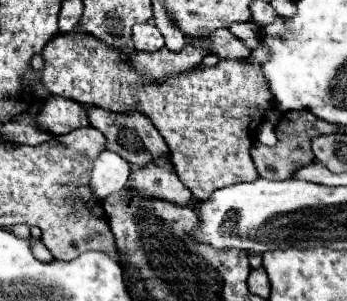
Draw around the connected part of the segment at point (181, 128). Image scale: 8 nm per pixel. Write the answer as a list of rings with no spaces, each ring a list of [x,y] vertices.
[[[77,31],[55,35],[45,45],[43,59],[45,59],[45,69],[41,73],[41,83],[45,85],[45,89],[49,89],[49,93],[73,99],[87,107],[101,107],[115,113],[139,111],[145,117],[149,117],[169,145],[175,173],[193,193],[195,199],[199,201],[207,199],[215,189],[243,181],[255,181],[259,177],[251,159],[251,145],[259,121],[263,121],[263,111],[267,107],[273,107],[275,101],[261,73],[261,65],[257,61],[223,59],[215,67],[195,67],[193,71],[183,71],[163,81],[149,81],[141,79],[141,75],[129,65],[125,53],[115,51],[101,41],[95,41],[95,37],[91,35],[77,37]]]

